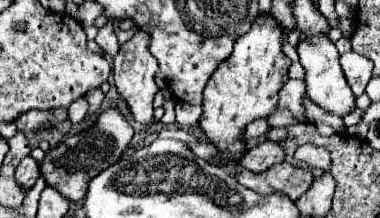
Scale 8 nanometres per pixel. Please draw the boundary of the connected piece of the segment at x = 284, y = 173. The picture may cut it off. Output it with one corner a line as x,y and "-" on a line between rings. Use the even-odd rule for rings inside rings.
279,163
269,167
263,173
253,173
237,165
237,181
249,189
255,189
261,195
283,193
291,201
297,201
313,183
313,175
309,169
293,167
289,163

